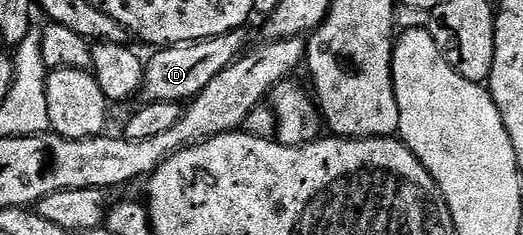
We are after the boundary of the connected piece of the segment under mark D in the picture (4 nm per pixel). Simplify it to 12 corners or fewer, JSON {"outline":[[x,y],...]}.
{"outline":[[245,28],[157,50],[143,102],[194,100],[247,52]]}

